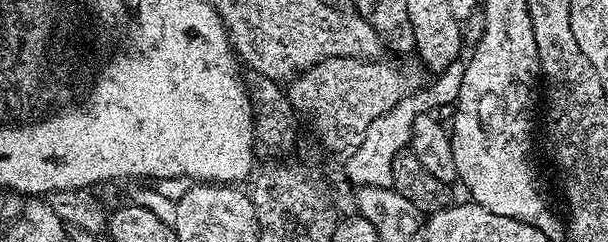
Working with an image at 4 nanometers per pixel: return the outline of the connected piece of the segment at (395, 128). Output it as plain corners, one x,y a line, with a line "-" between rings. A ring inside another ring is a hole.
466,60
451,61
449,67
445,67
443,73
434,78
431,89
424,91
420,97
408,95
402,97
397,107
389,107
385,115
373,119
369,123
369,131
365,131
365,139
361,139
359,146
350,150
347,161
347,177
352,181
352,186
368,185
369,187
385,187
390,189
393,186
393,155
397,151
408,148
411,143
411,132
413,131
413,119
417,119
419,113
431,110
440,111
446,107
454,106
461,91
461,82
465,80

